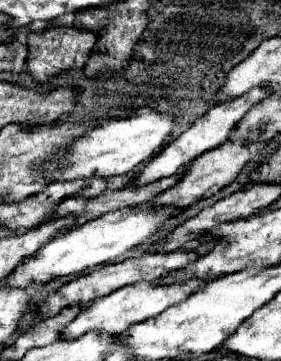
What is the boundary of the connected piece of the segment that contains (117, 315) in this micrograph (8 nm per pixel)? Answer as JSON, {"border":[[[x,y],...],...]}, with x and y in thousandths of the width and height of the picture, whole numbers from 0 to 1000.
{"border":[[[665,773],[651,784],[523,784],[523,778],[495,778],[495,784],[473,784],[473,789],[445,789],[374,823],[352,823],[338,828],[267,889],[253,889],[224,928],[238,939],[267,939],[324,911],[352,911],[352,917],[374,917],[388,928],[431,928],[438,917],[459,911],[459,900],[473,895],[502,895],[530,878],[552,878],[566,873],[573,861],[587,861],[594,850],[609,845],[630,845],[644,839],[658,823],[673,823],[680,812],[708,806],[708,795],[730,795],[730,784],[715,784],[715,773]]]}

